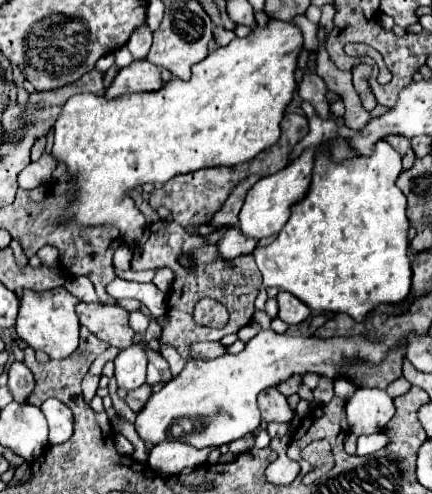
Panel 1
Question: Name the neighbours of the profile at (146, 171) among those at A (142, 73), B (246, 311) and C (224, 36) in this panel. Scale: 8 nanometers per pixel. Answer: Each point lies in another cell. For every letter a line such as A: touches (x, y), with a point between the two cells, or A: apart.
A: touches (133, 92)
B: touches (140, 236)
C: touches (227, 43)

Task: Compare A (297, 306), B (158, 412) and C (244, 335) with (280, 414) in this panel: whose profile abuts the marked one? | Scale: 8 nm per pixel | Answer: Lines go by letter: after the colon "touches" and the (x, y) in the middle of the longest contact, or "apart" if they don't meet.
A: apart
B: touches (257, 397)
C: apart

